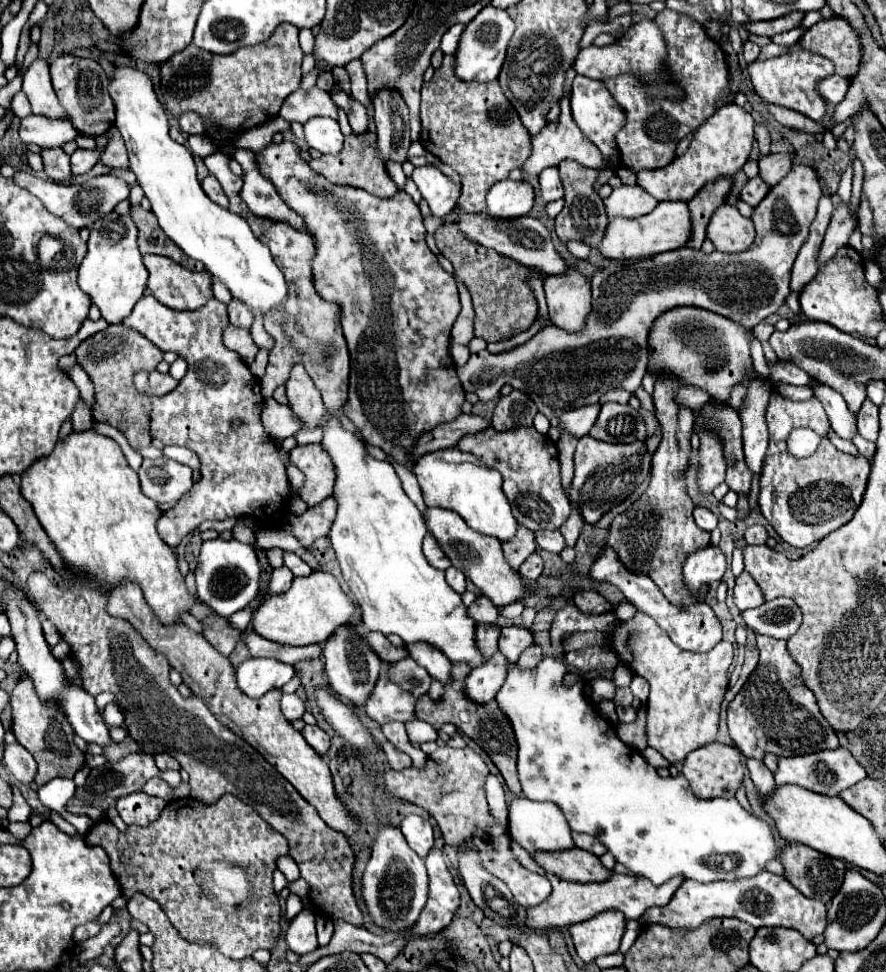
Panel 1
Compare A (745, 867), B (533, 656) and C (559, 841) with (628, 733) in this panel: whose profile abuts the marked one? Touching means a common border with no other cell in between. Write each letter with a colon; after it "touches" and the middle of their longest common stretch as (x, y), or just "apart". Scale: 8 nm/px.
A: touches (625, 742)
B: apart
C: apart

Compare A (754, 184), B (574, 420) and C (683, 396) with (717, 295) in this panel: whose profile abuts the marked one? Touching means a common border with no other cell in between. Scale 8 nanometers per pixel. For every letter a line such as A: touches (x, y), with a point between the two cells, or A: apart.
A: touches (763, 197)
B: touches (578, 407)
C: apart

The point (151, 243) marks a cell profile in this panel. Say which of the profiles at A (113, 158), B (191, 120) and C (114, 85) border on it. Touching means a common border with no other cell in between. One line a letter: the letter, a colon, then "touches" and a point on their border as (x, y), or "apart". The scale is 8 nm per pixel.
A: apart
B: apart
C: touches (174, 242)

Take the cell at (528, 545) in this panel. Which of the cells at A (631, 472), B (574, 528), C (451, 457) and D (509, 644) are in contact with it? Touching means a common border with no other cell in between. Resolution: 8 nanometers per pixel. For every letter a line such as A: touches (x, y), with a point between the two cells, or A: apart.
A: apart
B: apart
C: touches (512, 536)
D: apart

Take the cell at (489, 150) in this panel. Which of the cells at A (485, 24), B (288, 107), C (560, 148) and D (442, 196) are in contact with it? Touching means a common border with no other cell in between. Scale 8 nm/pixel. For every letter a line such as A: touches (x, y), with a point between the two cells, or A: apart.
A: touches (468, 80)
B: apart
C: touches (531, 151)
D: touches (460, 194)

